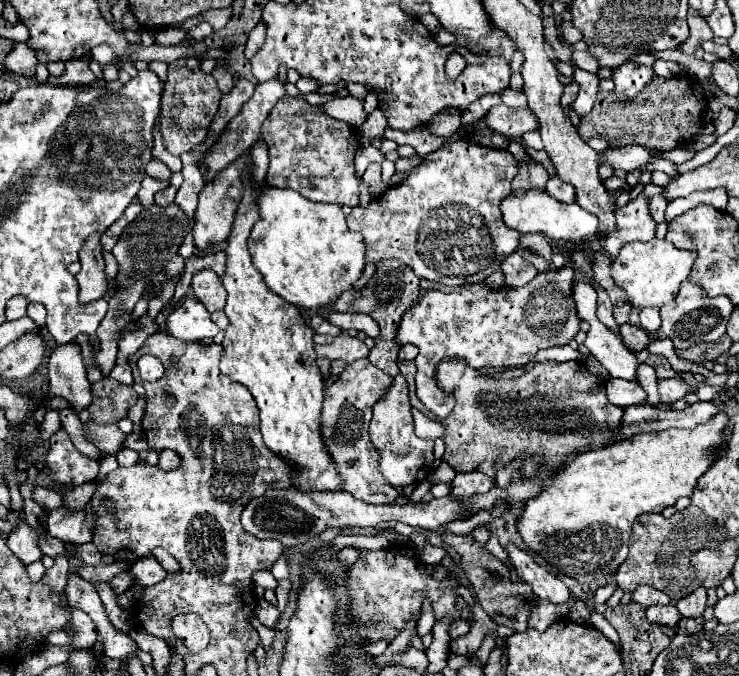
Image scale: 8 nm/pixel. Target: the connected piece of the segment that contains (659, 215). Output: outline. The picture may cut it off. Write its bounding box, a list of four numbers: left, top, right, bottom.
[649,196,667,224]

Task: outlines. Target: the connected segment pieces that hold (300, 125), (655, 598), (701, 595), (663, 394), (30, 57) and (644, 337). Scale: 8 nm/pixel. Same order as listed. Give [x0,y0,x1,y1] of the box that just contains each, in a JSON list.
[[261,96,359,206],[633,588,671,606],[675,588,707,618],[657,380,693,404],[3,42,37,78],[619,324,651,352]]

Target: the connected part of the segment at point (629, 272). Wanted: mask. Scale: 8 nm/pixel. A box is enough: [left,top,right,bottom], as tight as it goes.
[611,240,693,308]

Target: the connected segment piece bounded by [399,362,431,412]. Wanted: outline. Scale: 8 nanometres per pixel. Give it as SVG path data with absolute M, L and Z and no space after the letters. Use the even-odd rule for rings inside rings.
M399 362L399 370L401 370L401 374L405 376L405 380L407 380L407 384L409 384L409 398L411 398L411 404L413 404L415 408L419 408L421 412L431 412L431 410L425 408L425 404L417 404L419 398L417 398L417 394L415 394L415 372L417 372L415 364L413 364L413 362Z

